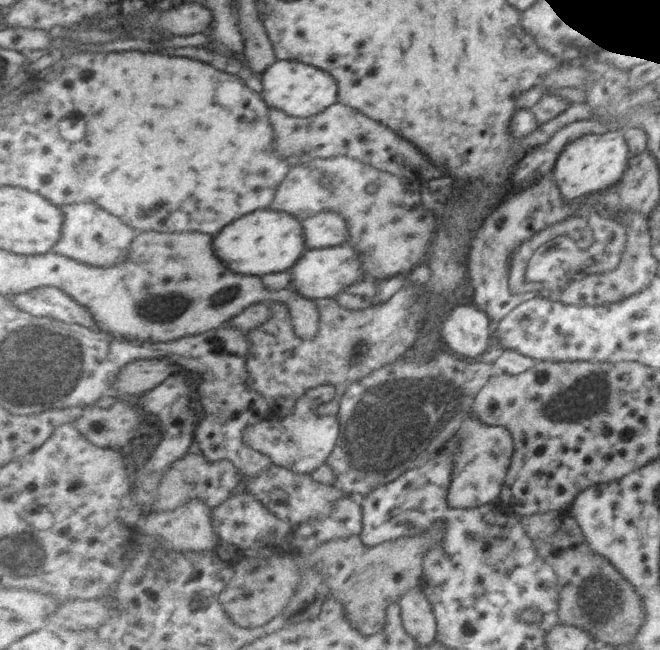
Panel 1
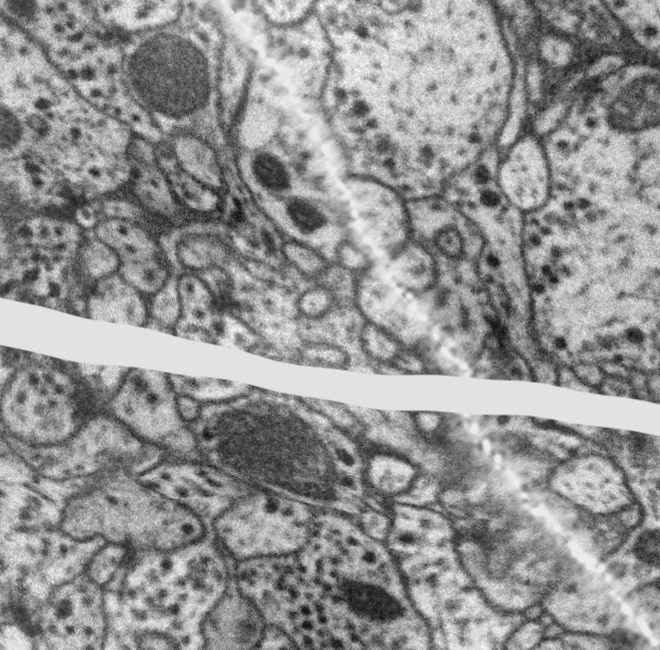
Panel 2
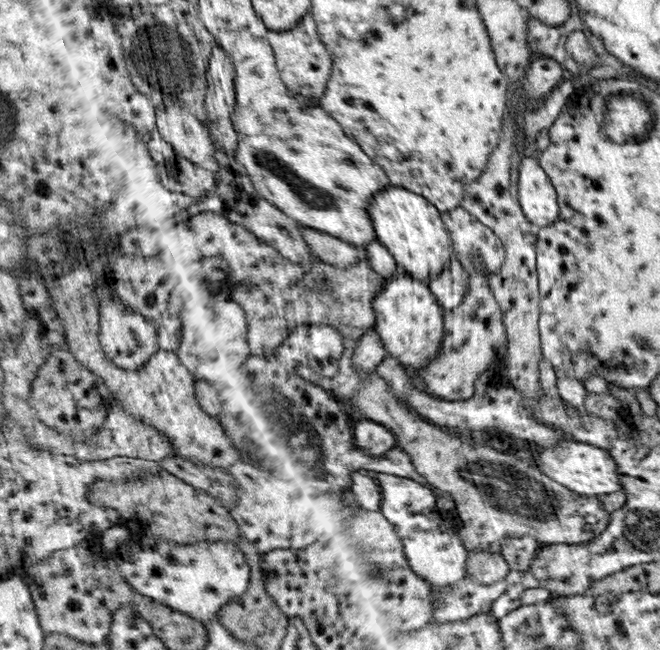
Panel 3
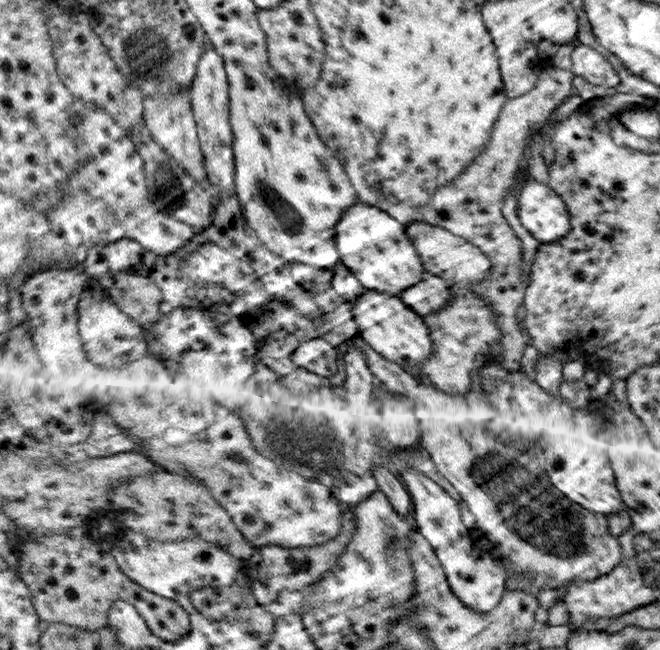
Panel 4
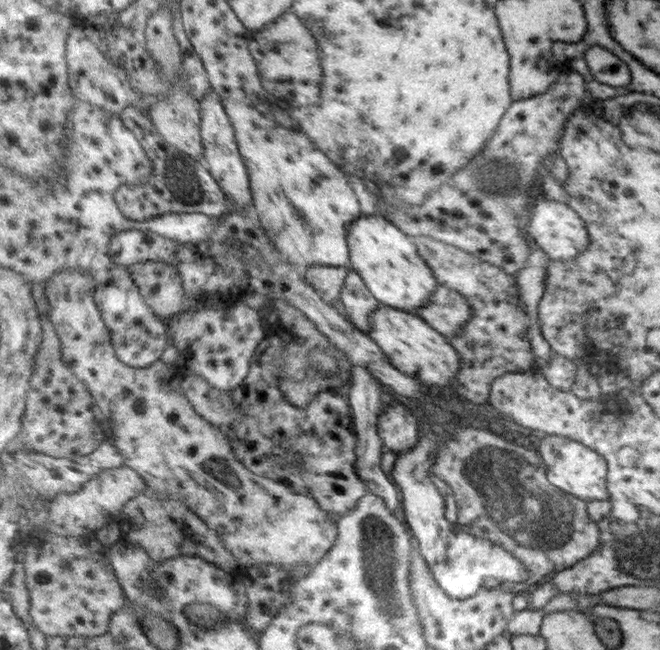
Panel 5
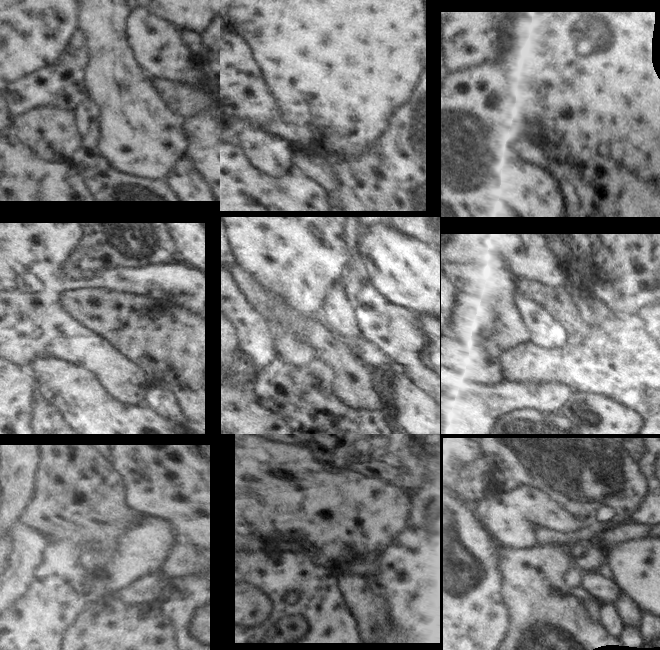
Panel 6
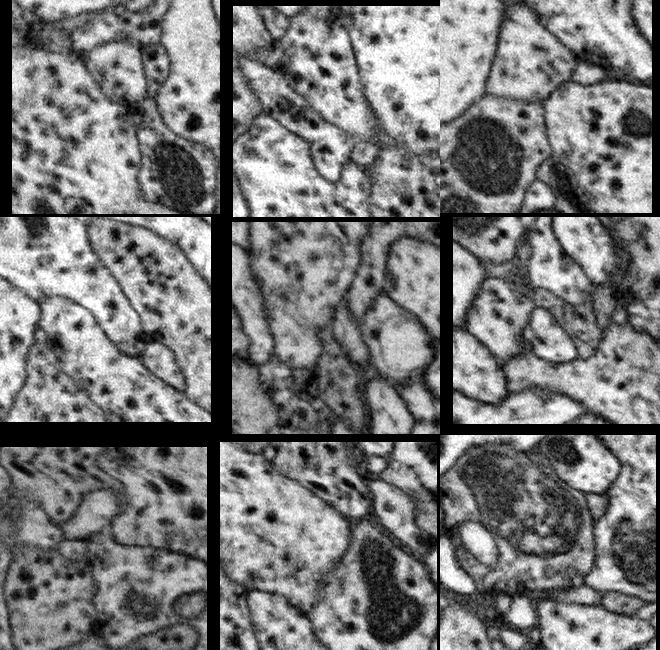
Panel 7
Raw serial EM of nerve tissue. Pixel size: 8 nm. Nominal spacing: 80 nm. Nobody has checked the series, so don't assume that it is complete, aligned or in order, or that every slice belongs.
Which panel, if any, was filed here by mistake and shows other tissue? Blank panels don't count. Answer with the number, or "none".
none

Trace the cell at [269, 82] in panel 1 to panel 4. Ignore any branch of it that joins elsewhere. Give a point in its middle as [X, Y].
[543, 213]

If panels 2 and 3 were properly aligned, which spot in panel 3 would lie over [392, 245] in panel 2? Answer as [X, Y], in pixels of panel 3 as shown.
[431, 254]

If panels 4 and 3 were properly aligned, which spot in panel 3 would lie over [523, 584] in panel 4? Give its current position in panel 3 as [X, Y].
[491, 552]

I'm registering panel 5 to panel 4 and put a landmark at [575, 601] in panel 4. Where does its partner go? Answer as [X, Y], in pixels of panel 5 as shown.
[553, 586]

